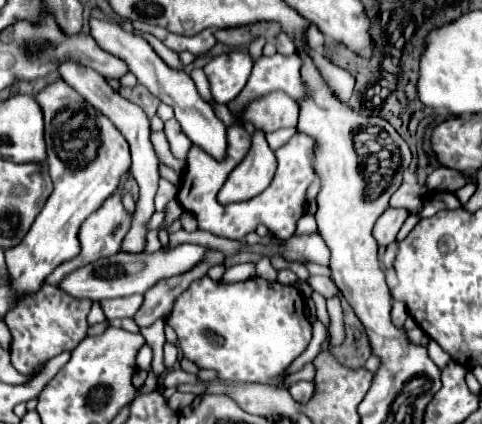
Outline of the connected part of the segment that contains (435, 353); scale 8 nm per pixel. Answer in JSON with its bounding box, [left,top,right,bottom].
[426,340,451,368]

